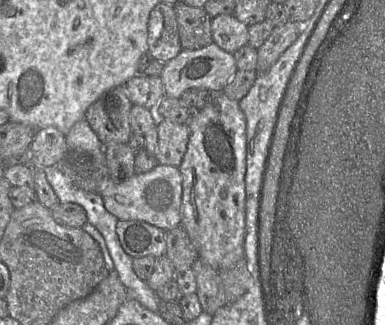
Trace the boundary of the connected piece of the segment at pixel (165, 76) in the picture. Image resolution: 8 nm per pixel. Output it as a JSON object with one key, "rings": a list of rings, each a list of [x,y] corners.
{"rings":[[[215,42],[201,49],[182,49],[177,56],[164,62],[160,76],[164,85],[164,96],[180,98],[190,88],[205,88],[212,92],[223,92],[237,70],[234,54],[223,50]]]}

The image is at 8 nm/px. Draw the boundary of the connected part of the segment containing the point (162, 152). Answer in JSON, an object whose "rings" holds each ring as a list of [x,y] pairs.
{"rings":[[[163,119],[158,125],[158,147],[155,157],[160,164],[179,167],[190,138],[188,124]]]}

